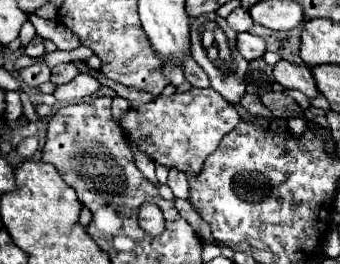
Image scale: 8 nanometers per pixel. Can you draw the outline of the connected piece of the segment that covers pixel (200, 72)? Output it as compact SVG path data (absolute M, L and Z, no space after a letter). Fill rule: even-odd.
M192 56L186 57L183 65L183 71L186 78L193 87L208 88L210 87L209 78L204 70L194 61Z

